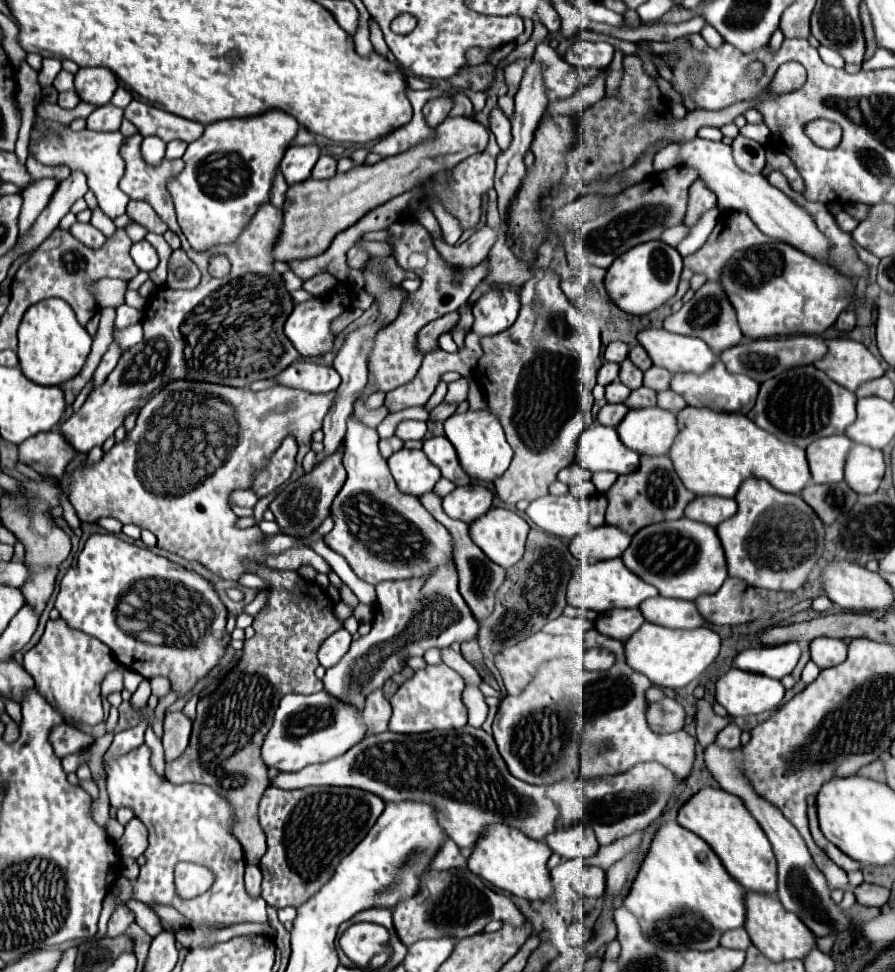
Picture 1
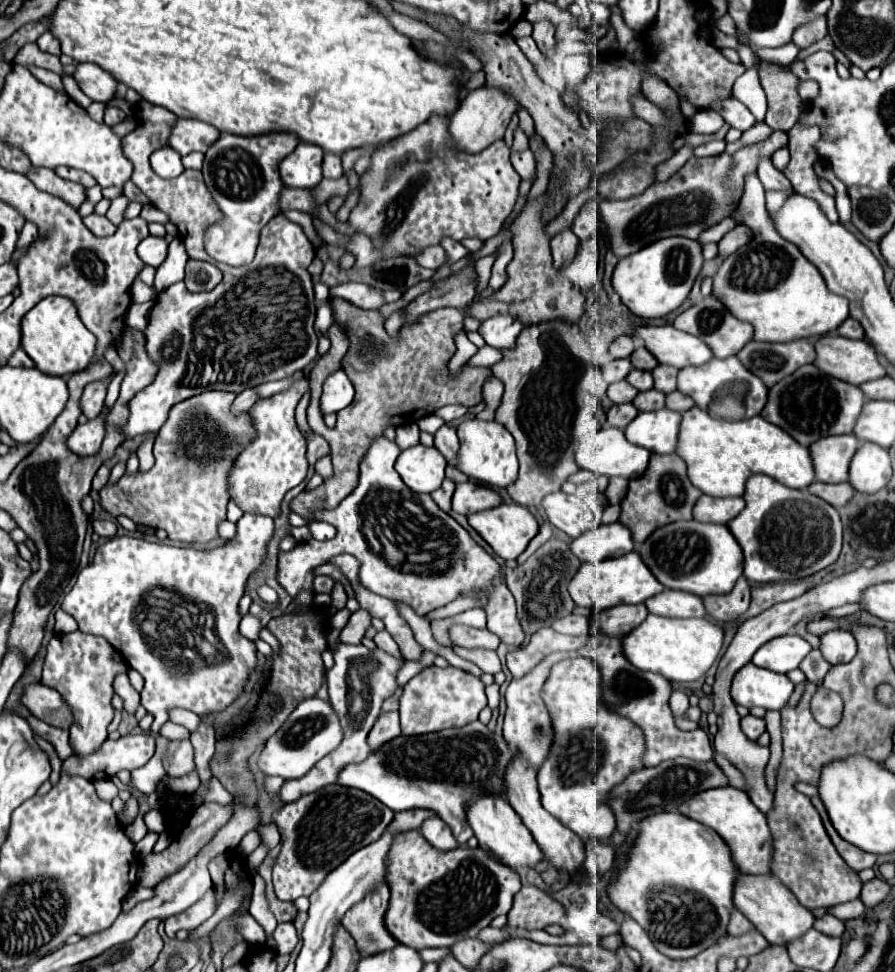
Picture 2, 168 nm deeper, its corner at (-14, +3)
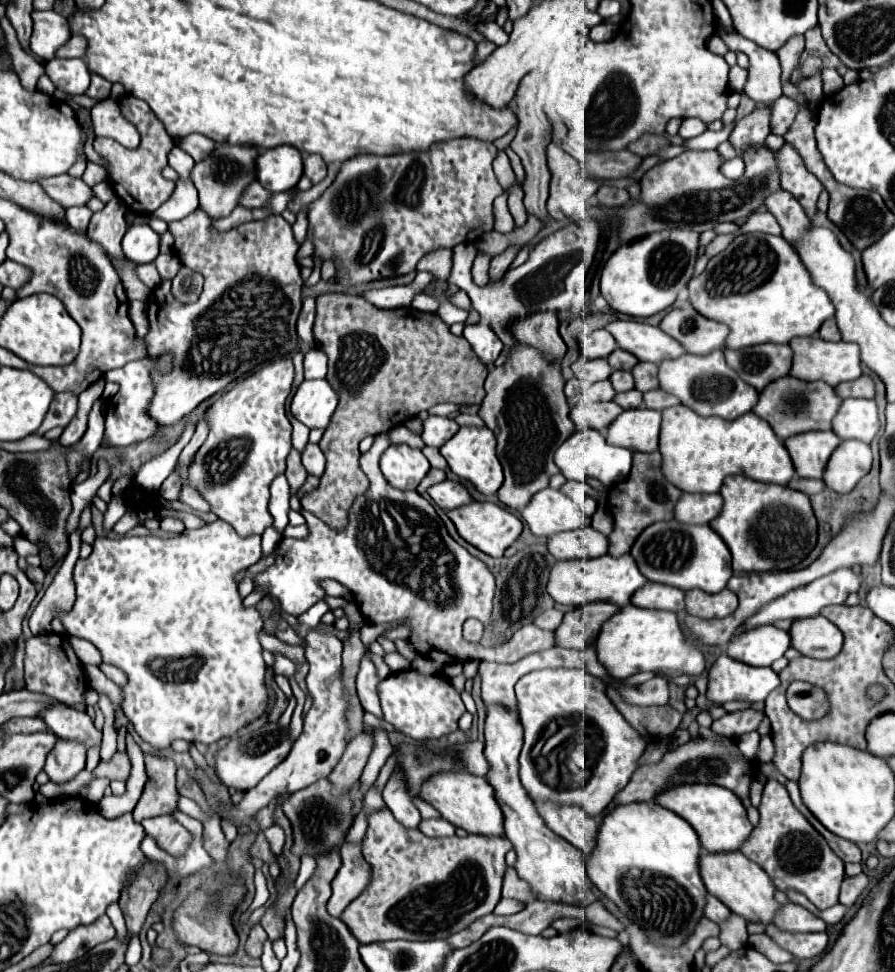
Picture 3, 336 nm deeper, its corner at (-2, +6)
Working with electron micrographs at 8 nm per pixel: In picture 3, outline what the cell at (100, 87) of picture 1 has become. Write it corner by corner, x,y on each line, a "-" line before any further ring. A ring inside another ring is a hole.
53,58
45,64
45,74
51,78
55,88
69,94
83,94
89,86
89,70
81,58

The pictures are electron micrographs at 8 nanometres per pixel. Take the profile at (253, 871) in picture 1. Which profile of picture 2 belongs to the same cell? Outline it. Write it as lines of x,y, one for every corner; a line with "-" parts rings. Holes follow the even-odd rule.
255,873
253,875
253,903
251,903
251,909
249,913
261,923
261,927
265,929
267,933
267,945
275,949
275,941
271,937
271,933
275,931
277,927
277,919
275,915
271,913
271,907
269,907
269,901
267,901
267,895
265,895
265,879

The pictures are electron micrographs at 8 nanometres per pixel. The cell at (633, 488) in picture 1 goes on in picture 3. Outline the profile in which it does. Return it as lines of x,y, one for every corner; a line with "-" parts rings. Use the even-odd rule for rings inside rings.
635,452
633,454
633,468
625,482
619,484
621,492
611,492
611,514
615,518
615,528
609,534
609,554
611,556
623,556
631,550
631,544
637,540
639,532
643,528
659,522
659,520
671,520
673,508
681,496
681,490
669,484
661,474
661,454
659,452

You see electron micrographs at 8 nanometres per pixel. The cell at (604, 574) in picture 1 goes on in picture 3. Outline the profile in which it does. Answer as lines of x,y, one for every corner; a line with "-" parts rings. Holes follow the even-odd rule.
609,554
599,556
599,558
589,558
589,560
567,560
567,562
557,562
555,568
551,570
547,592
551,598
559,604
571,604
571,606
583,606
591,602
611,602
619,606
627,606
633,592
639,590
647,578
639,572
635,560
625,554
619,558
613,558

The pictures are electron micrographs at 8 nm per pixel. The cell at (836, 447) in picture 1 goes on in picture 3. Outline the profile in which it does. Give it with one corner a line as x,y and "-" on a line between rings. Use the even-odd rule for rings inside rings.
803,432
787,438
783,444
801,478
821,478
825,464
839,442
835,432

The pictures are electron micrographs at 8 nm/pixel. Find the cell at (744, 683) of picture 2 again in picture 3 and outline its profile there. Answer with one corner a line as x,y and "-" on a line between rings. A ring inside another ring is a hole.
721,654
707,676
707,700
725,704
729,700
759,702
779,686
779,676
771,668
755,668

